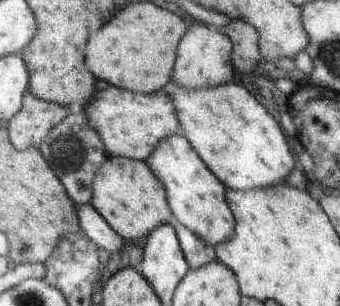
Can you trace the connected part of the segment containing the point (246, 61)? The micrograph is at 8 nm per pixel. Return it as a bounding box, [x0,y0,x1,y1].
[219,19,263,75]

